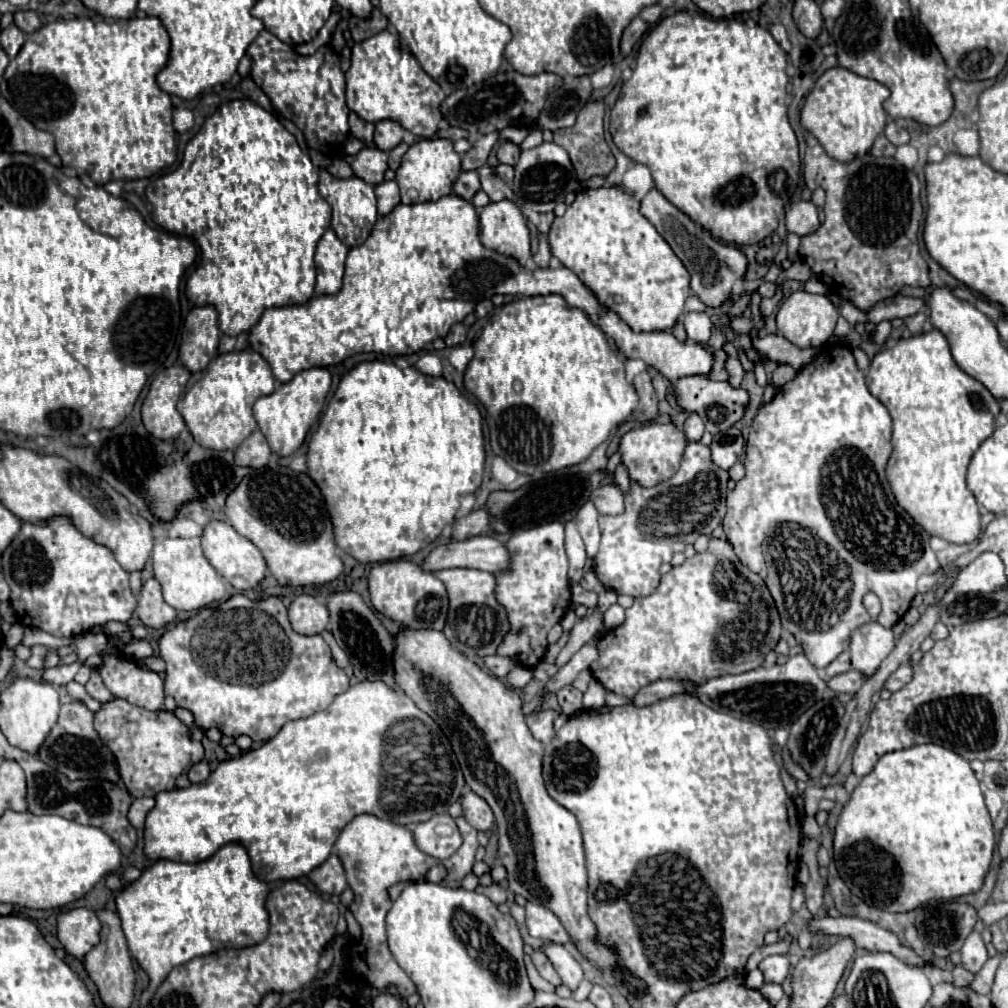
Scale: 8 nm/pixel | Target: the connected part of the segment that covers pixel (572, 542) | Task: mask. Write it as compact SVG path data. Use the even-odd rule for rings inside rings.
M573 522L565 524L565 550L569 556L569 580L579 582L579 578L583 576L587 554L585 554L585 544Z

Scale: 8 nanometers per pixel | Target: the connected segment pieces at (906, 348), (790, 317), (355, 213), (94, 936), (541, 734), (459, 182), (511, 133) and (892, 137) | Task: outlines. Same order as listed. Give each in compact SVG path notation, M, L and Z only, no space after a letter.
M939 330L901 338L891 350L883 348L875 354L869 374L869 392L879 398L893 418L893 452L887 462L887 480L897 504L931 536L939 536L953 544L969 544L979 538L981 516L975 496L965 484L965 474L971 456L995 430L999 402L975 378L965 374L949 352L947 338Z
M799 290L783 300L783 304L777 312L777 334L785 336L791 344L795 344L799 348L823 346L829 340L829 336L833 334L837 318L839 318L839 314L827 296L809 294L805 290Z
M319 168L319 194L333 208L331 228L335 230L339 240L343 240L343 244L347 244L347 248L363 244L367 240L367 236L371 234L371 228L373 228L373 224L375 224L375 220L379 216L377 214L377 206L375 206L377 200L375 200L373 186L369 186L363 180L359 180L357 176L335 178L325 168Z
M75 908L57 920L57 938L77 960L83 960L85 954L99 944L99 932L101 922L97 914L87 908Z
M549 708L549 710L531 712L531 714L527 716L527 726L529 726L531 734L533 734L537 740L541 740L543 744L549 744L551 738L555 736L555 726L553 726L553 722L555 722L557 716L559 716L559 712L551 710L551 708Z
M461 172L453 184L453 192L465 200L471 200L479 188L481 188L481 184L479 184L479 176L475 172Z
M503 128L501 130L501 138L511 140L515 144L521 144L525 140L525 136L527 136L527 130L525 128Z
M893 122L887 124L887 128L885 128L885 136L887 136L887 140L889 140L891 144L895 144L895 146L909 144L909 132L907 132L905 128L897 128Z

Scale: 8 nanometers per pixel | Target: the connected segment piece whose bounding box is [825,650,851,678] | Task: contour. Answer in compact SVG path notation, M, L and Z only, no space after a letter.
M845 650L845 652L841 652L827 668L825 668L825 674L829 676L829 678L833 678L833 676L837 676L837 674L843 674L843 672L847 672L847 670L851 670L851 660L849 660L849 650Z

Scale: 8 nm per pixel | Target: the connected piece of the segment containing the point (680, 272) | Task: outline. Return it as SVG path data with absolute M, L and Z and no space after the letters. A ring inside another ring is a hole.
M619 186L577 192L575 202L567 206L563 218L555 218L549 244L553 256L565 268L571 268L633 332L669 330L691 296L690 275L685 266L655 226L639 212L639 202Z

